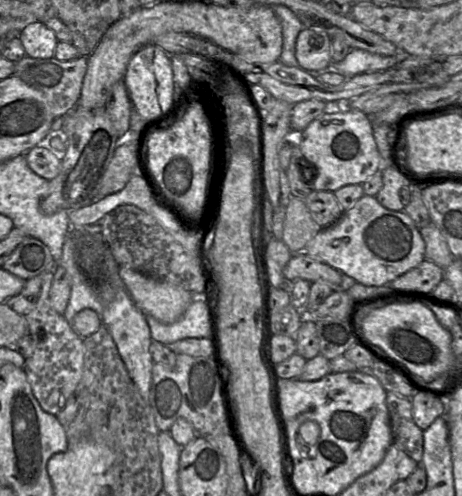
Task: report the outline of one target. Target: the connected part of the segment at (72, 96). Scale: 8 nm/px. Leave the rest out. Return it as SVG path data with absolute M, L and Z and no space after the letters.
M25 56L16 62L14 76L22 79L27 85L42 92L49 103L50 111L55 120L63 118L72 111L80 98L82 84L87 71L88 57L79 56L69 61L58 59L38 59Z

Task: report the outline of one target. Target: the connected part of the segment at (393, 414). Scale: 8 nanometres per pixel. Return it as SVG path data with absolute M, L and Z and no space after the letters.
M386 391L393 443L417 463L423 456L423 430L414 422L411 400Z

